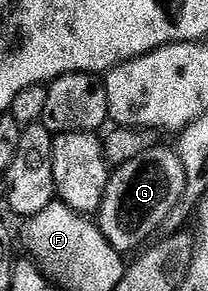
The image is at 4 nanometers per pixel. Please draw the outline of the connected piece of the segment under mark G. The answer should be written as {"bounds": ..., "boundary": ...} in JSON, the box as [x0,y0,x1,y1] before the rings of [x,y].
{"bounds":[95,145,185,253],"boundary":[[[164,145],[153,147],[147,152],[140,153],[134,160],[118,166],[109,176],[109,184],[103,193],[101,210],[96,212],[95,222],[100,227],[103,237],[120,253],[133,251],[140,243],[151,238],[155,231],[159,231],[167,215],[175,209],[185,193],[184,167],[180,163],[176,150],[169,151]]]}

